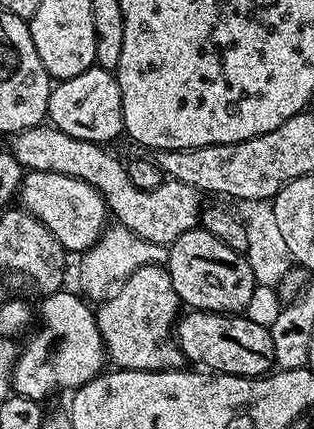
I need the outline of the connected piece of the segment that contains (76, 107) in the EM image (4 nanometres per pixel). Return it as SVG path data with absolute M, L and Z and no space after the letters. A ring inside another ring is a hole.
M92 68L66 81L57 81L49 91L48 120L53 128L75 139L110 143L122 136L123 99L116 76L108 69Z

